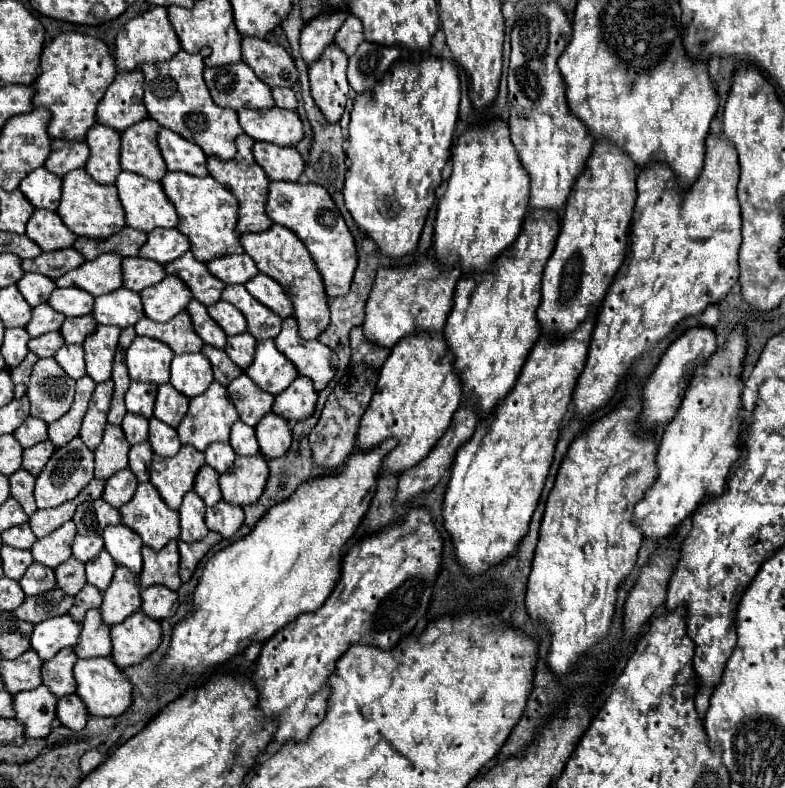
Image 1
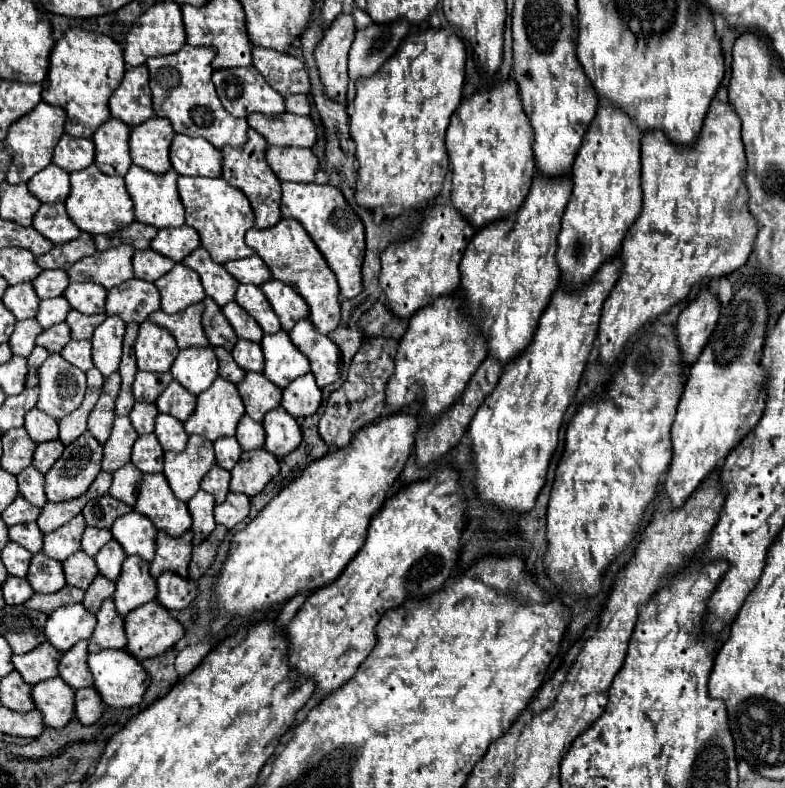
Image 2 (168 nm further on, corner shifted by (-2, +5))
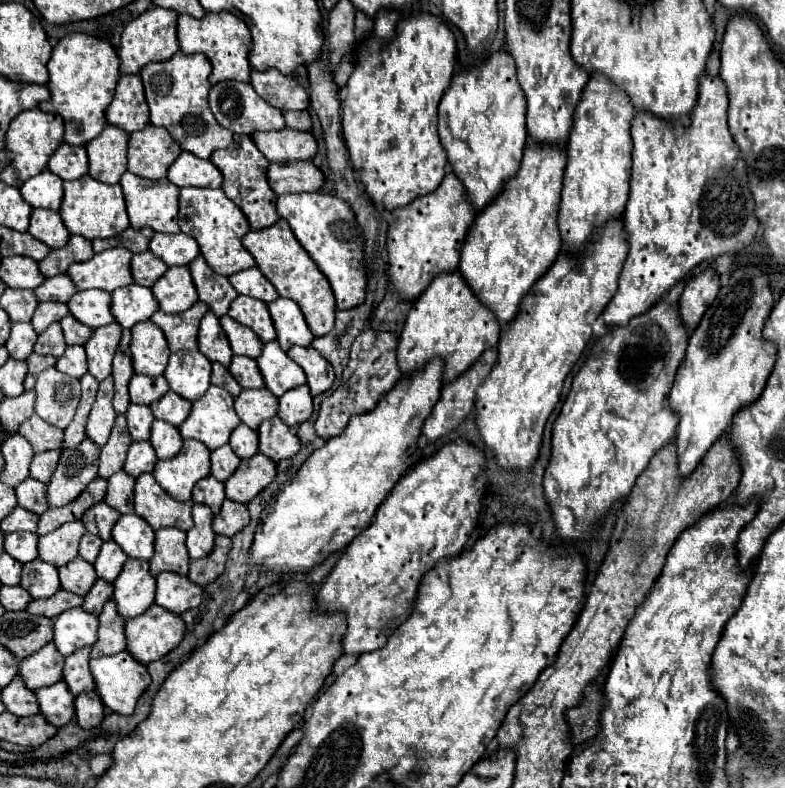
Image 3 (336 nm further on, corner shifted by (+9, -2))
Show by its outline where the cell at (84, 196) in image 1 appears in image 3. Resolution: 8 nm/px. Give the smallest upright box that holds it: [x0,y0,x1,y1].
[60,174,130,240]

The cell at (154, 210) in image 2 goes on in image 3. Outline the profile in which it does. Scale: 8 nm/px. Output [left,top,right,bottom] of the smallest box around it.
[120,172,180,232]

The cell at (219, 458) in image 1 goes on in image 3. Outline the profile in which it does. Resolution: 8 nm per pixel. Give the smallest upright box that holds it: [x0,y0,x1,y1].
[210,444,240,482]

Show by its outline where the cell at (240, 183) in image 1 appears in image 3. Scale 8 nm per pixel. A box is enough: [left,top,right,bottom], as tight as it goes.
[210,136,278,230]

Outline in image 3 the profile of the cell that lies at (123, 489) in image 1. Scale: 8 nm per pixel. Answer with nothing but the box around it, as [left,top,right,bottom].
[104,470,134,514]

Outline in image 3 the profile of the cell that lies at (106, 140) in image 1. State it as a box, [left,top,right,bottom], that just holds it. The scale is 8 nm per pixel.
[86,124,128,184]

